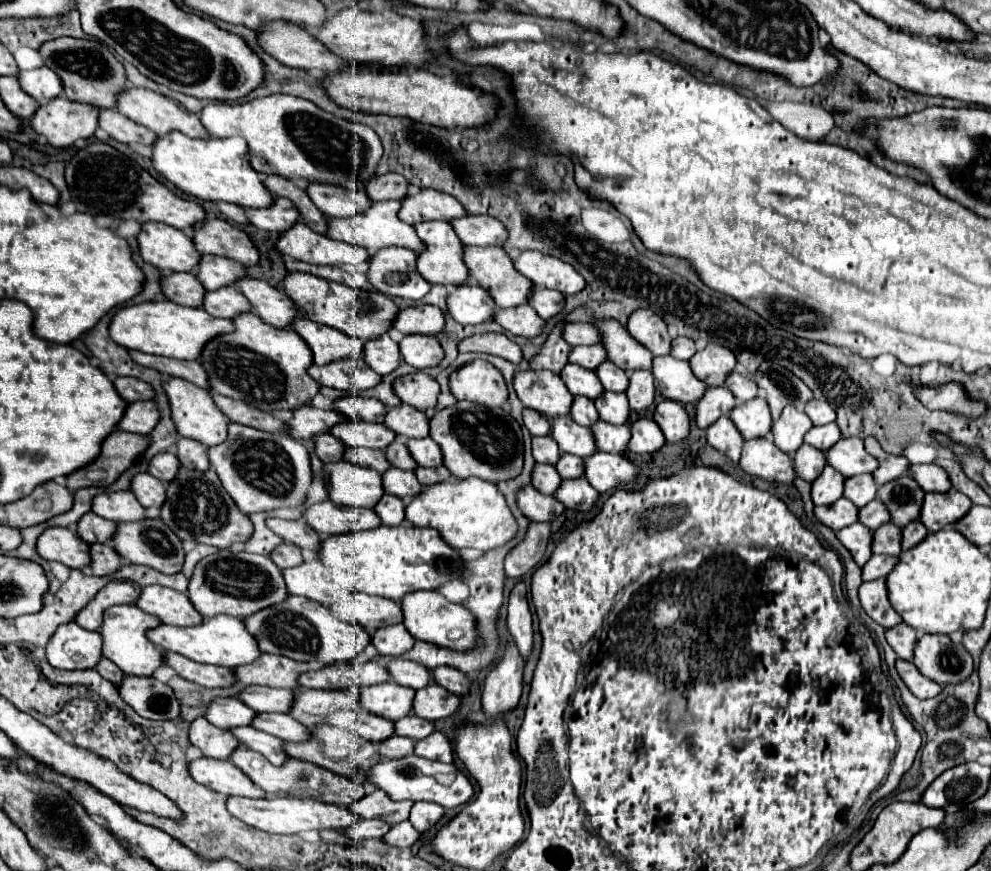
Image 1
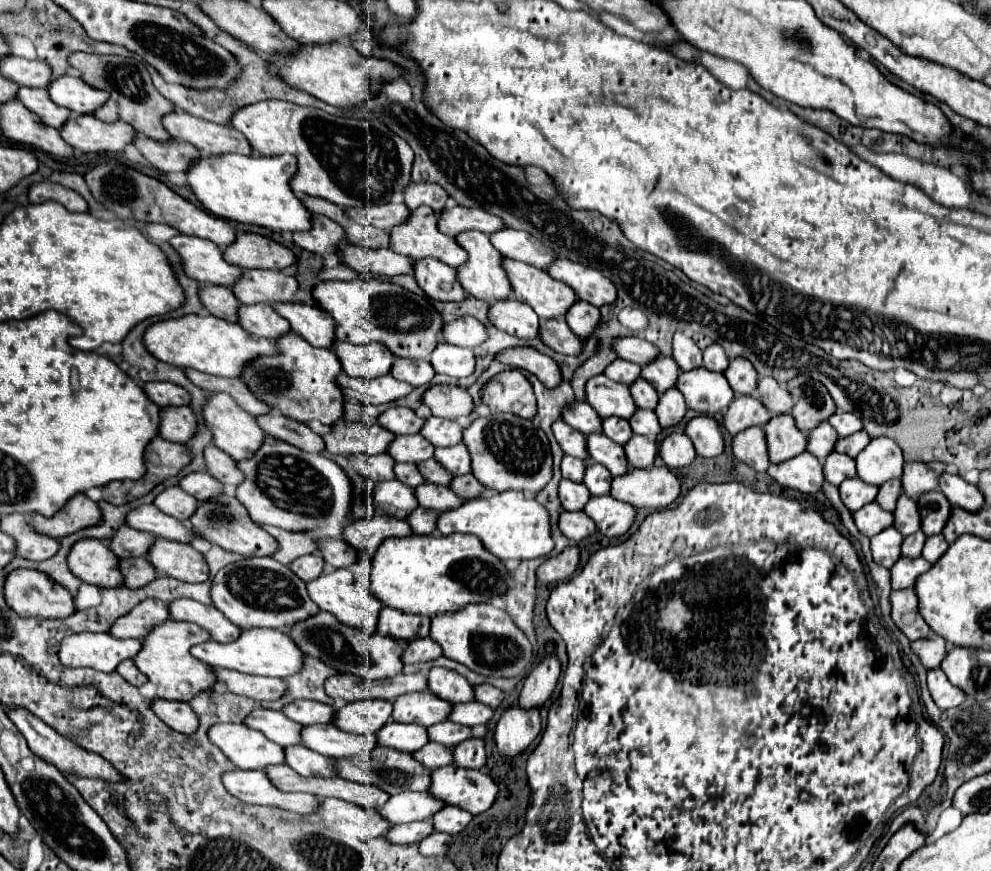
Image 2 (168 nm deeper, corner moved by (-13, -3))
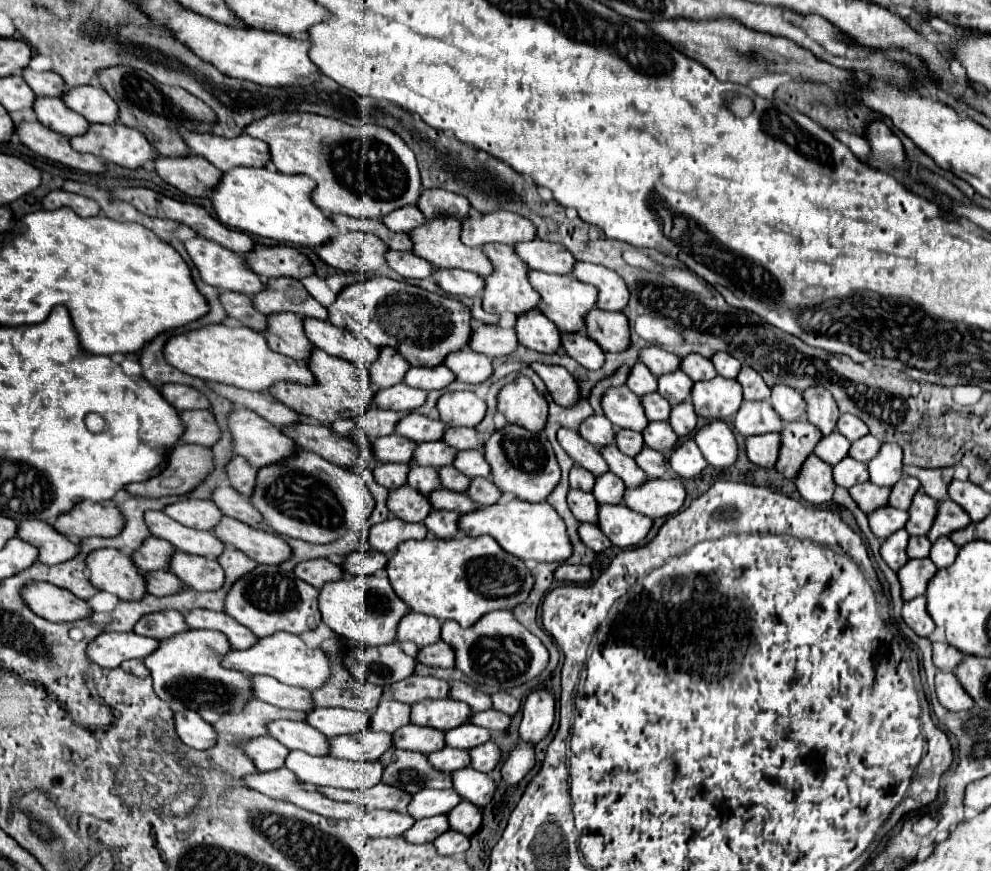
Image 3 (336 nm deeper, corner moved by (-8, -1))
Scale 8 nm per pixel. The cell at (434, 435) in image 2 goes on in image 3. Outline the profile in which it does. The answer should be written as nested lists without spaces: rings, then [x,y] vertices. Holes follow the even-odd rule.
[[[447,427],[447,437],[443,437],[443,441],[447,441],[451,447],[459,451],[483,449],[485,445],[485,441],[479,439],[477,429],[471,429],[471,427]]]

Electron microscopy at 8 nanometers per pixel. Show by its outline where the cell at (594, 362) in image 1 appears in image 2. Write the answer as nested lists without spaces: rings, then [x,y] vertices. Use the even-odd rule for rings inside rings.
[[[614,359],[610,365],[606,365],[604,375],[612,381],[630,385],[636,377],[640,377],[640,365],[632,365],[632,361],[624,361],[624,359]]]

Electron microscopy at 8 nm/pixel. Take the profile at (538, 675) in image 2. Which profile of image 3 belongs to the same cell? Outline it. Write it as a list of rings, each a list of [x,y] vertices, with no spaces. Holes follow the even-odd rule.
[[[535,689],[523,703],[521,713],[523,713],[523,719],[521,719],[519,735],[525,743],[537,745],[549,735],[555,721],[553,695],[545,689]]]

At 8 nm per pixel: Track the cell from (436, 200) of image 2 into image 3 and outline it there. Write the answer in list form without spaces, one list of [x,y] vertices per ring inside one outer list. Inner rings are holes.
[[[445,189],[423,191],[417,205],[427,215],[427,219],[455,217],[455,219],[463,221],[471,211],[471,203],[463,195],[455,195]]]

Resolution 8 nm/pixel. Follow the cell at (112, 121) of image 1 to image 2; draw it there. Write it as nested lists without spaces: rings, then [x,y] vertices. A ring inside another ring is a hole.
[[[142,135],[134,137],[136,149],[146,157],[150,165],[154,165],[158,171],[186,171],[188,165],[200,157],[200,151],[194,145],[188,145],[186,141],[168,139],[168,141],[154,141]]]

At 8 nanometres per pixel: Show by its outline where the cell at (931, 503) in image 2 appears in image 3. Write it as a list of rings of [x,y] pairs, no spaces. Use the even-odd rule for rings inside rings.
[[[941,501],[939,503],[939,519],[935,519],[935,527],[931,527],[927,537],[931,539],[931,543],[935,543],[939,537],[951,535],[967,525],[971,525],[971,519],[957,503]]]

